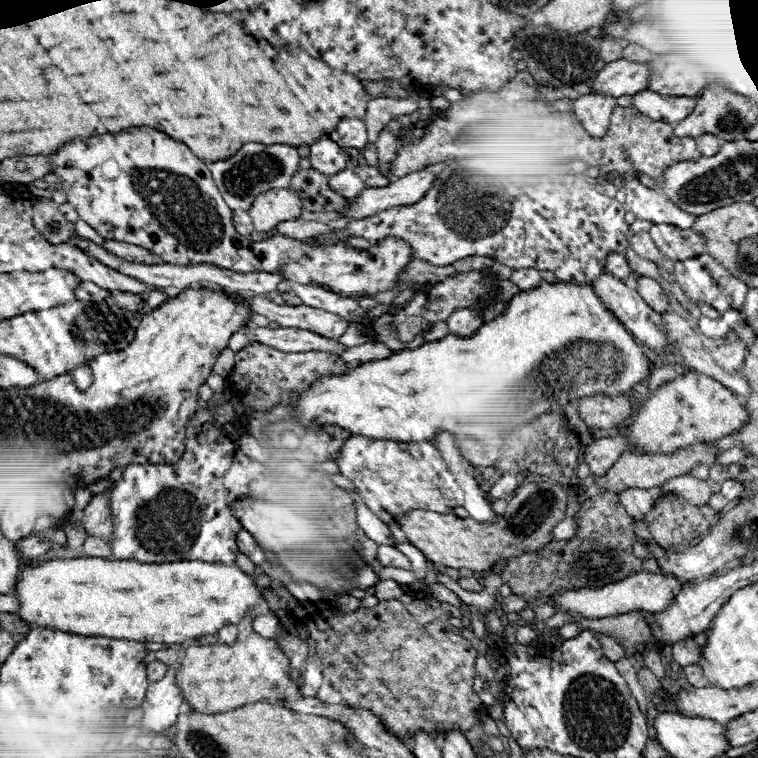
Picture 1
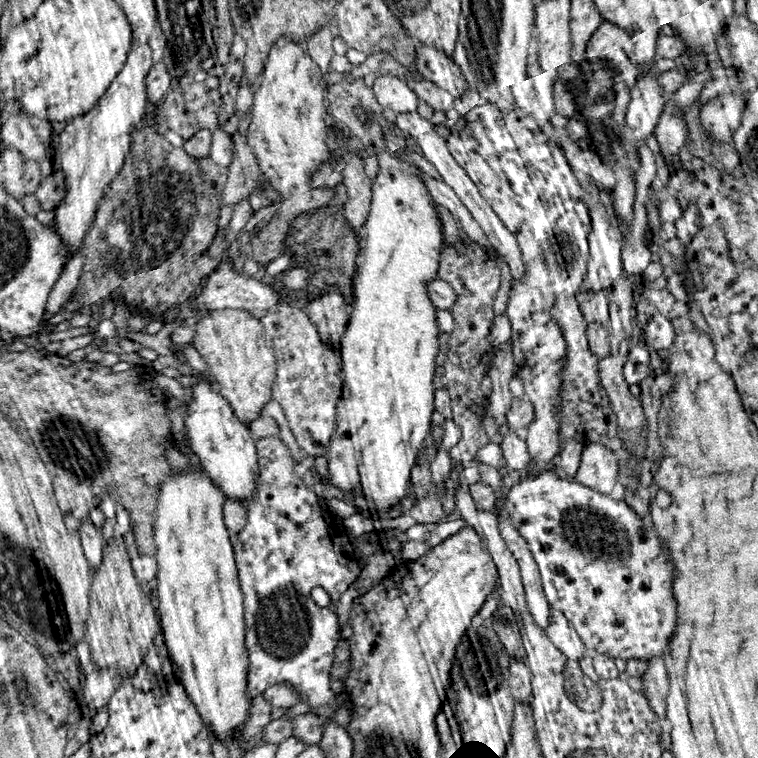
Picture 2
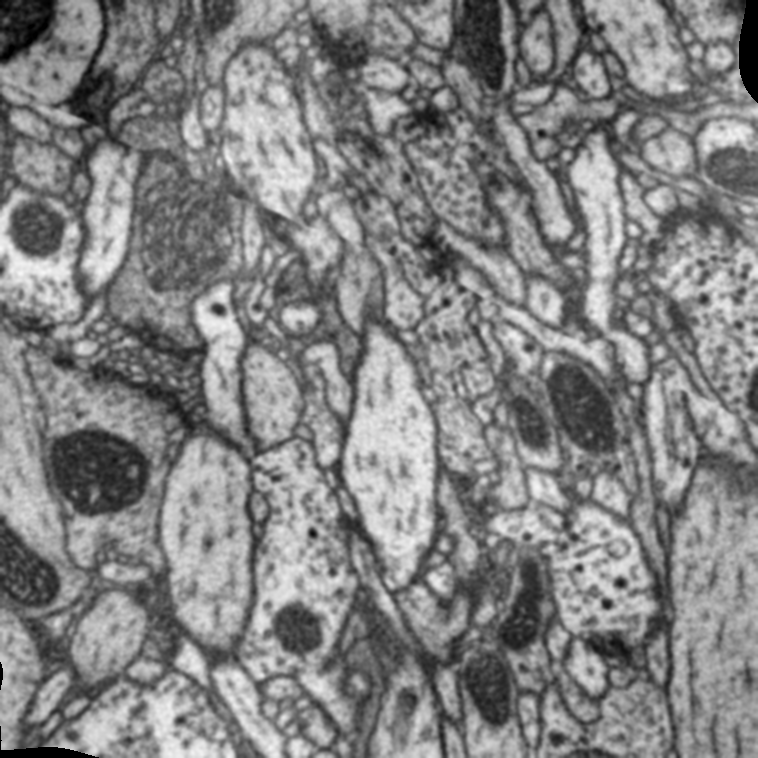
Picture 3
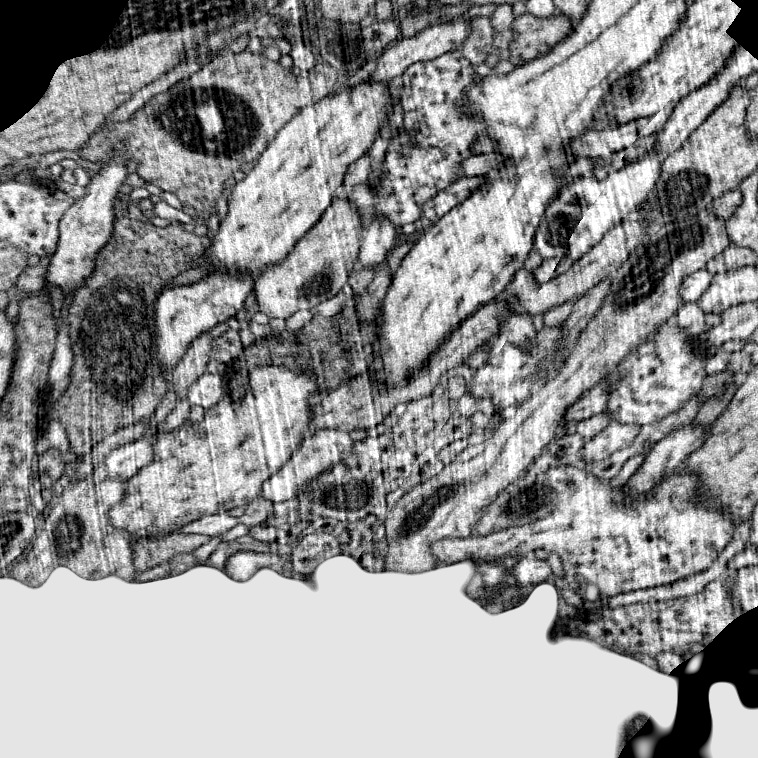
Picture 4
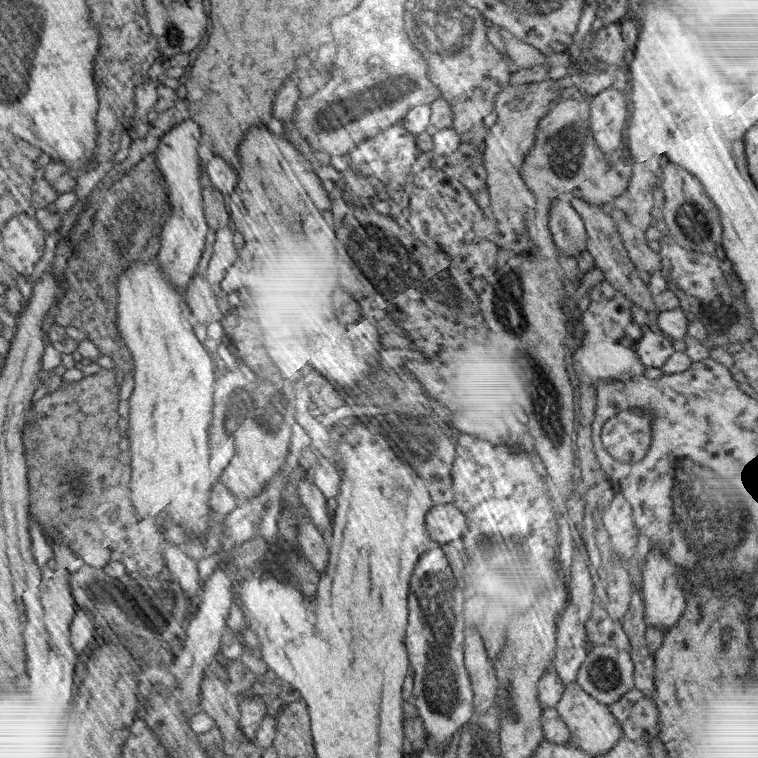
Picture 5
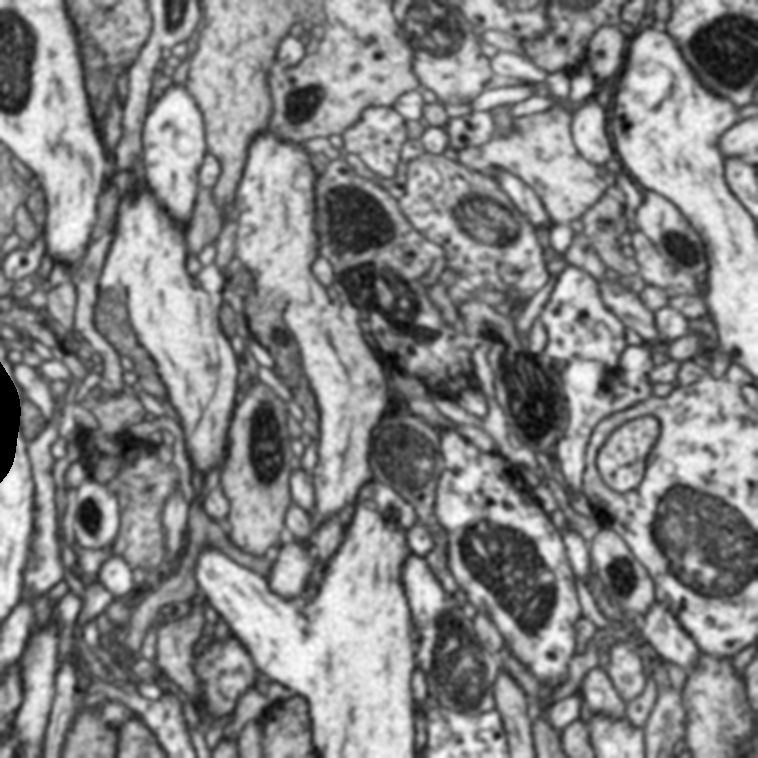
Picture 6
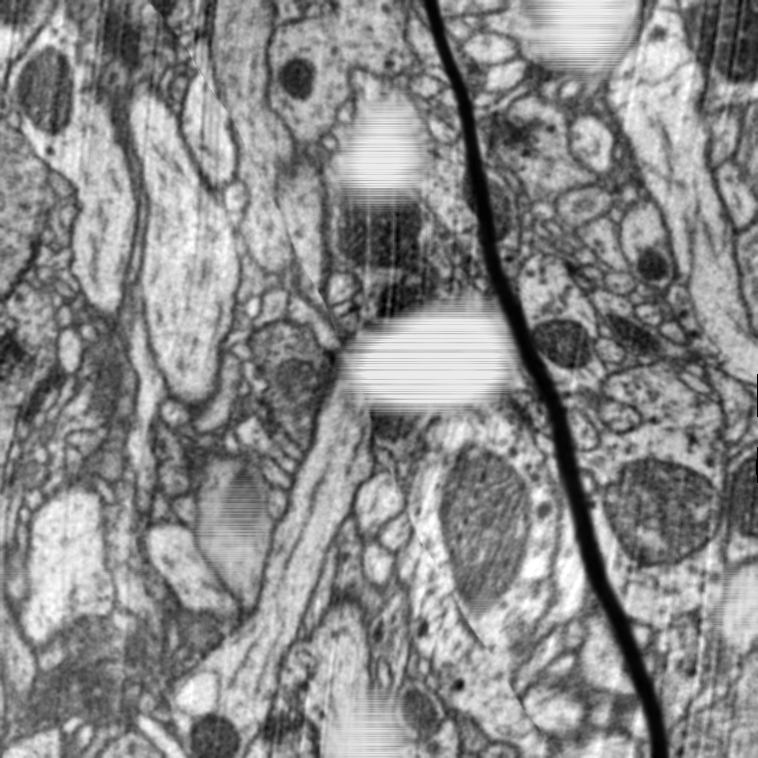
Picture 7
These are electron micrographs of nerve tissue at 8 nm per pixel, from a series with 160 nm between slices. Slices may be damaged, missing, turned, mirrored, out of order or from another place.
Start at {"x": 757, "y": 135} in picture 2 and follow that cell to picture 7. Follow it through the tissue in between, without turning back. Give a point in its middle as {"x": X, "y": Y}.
{"x": 734, "y": 191}

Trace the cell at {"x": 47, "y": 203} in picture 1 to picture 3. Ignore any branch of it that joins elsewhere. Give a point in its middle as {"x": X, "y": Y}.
{"x": 578, "y": 705}

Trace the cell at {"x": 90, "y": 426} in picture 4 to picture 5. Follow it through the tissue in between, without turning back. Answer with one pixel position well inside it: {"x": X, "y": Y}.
{"x": 135, "y": 208}

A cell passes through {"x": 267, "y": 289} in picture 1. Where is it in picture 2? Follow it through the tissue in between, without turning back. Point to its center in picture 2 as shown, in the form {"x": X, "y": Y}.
{"x": 529, "y": 185}

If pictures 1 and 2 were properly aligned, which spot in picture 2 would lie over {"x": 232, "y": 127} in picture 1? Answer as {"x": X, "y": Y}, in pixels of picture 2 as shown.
{"x": 677, "y": 463}

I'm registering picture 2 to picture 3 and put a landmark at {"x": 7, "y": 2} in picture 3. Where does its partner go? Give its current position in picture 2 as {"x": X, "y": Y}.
{"x": 27, "y": 18}

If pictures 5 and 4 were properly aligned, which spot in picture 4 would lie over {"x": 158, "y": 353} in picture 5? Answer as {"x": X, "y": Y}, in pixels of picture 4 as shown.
{"x": 209, "y": 258}

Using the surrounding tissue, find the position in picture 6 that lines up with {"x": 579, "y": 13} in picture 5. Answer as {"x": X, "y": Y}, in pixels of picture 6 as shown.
{"x": 570, "y": 14}

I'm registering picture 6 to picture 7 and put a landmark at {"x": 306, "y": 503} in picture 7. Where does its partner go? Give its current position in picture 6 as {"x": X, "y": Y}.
{"x": 311, "y": 500}

